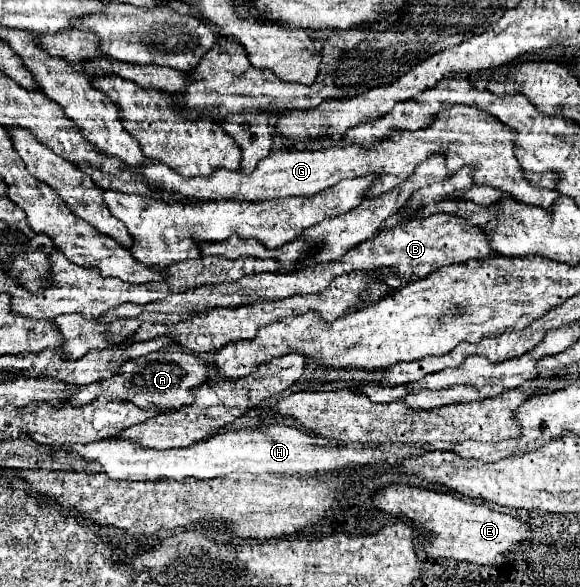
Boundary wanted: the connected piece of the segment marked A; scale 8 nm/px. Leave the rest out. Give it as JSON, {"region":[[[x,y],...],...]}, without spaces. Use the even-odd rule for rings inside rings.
{"region":[[[162,349],[150,355],[144,355],[142,359],[126,361],[120,367],[118,375],[104,379],[102,383],[90,383],[86,387],[74,387],[74,385],[66,385],[66,387],[74,391],[74,399],[70,399],[70,405],[86,405],[98,399],[100,395],[112,395],[122,401],[130,401],[142,409],[158,407],[158,411],[166,411],[166,409],[180,409],[184,405],[190,405],[192,403],[190,389],[208,381],[208,377],[210,377],[208,365],[198,355],[186,353],[186,351]]]}

